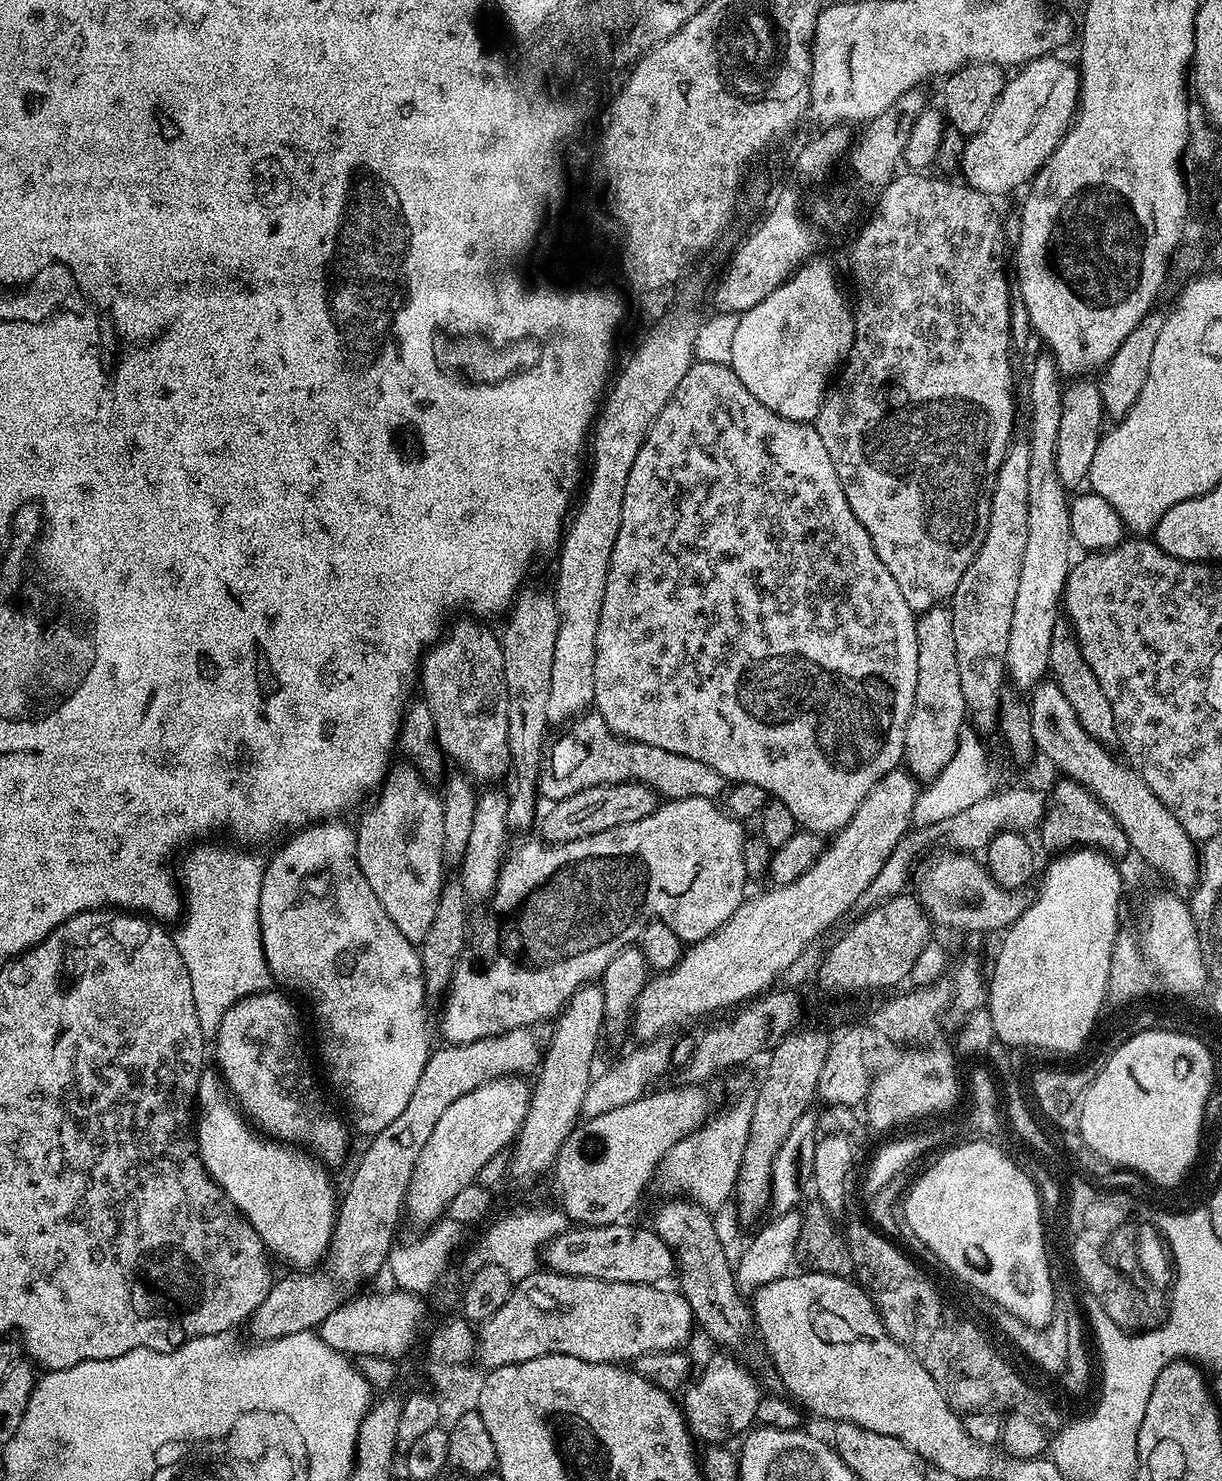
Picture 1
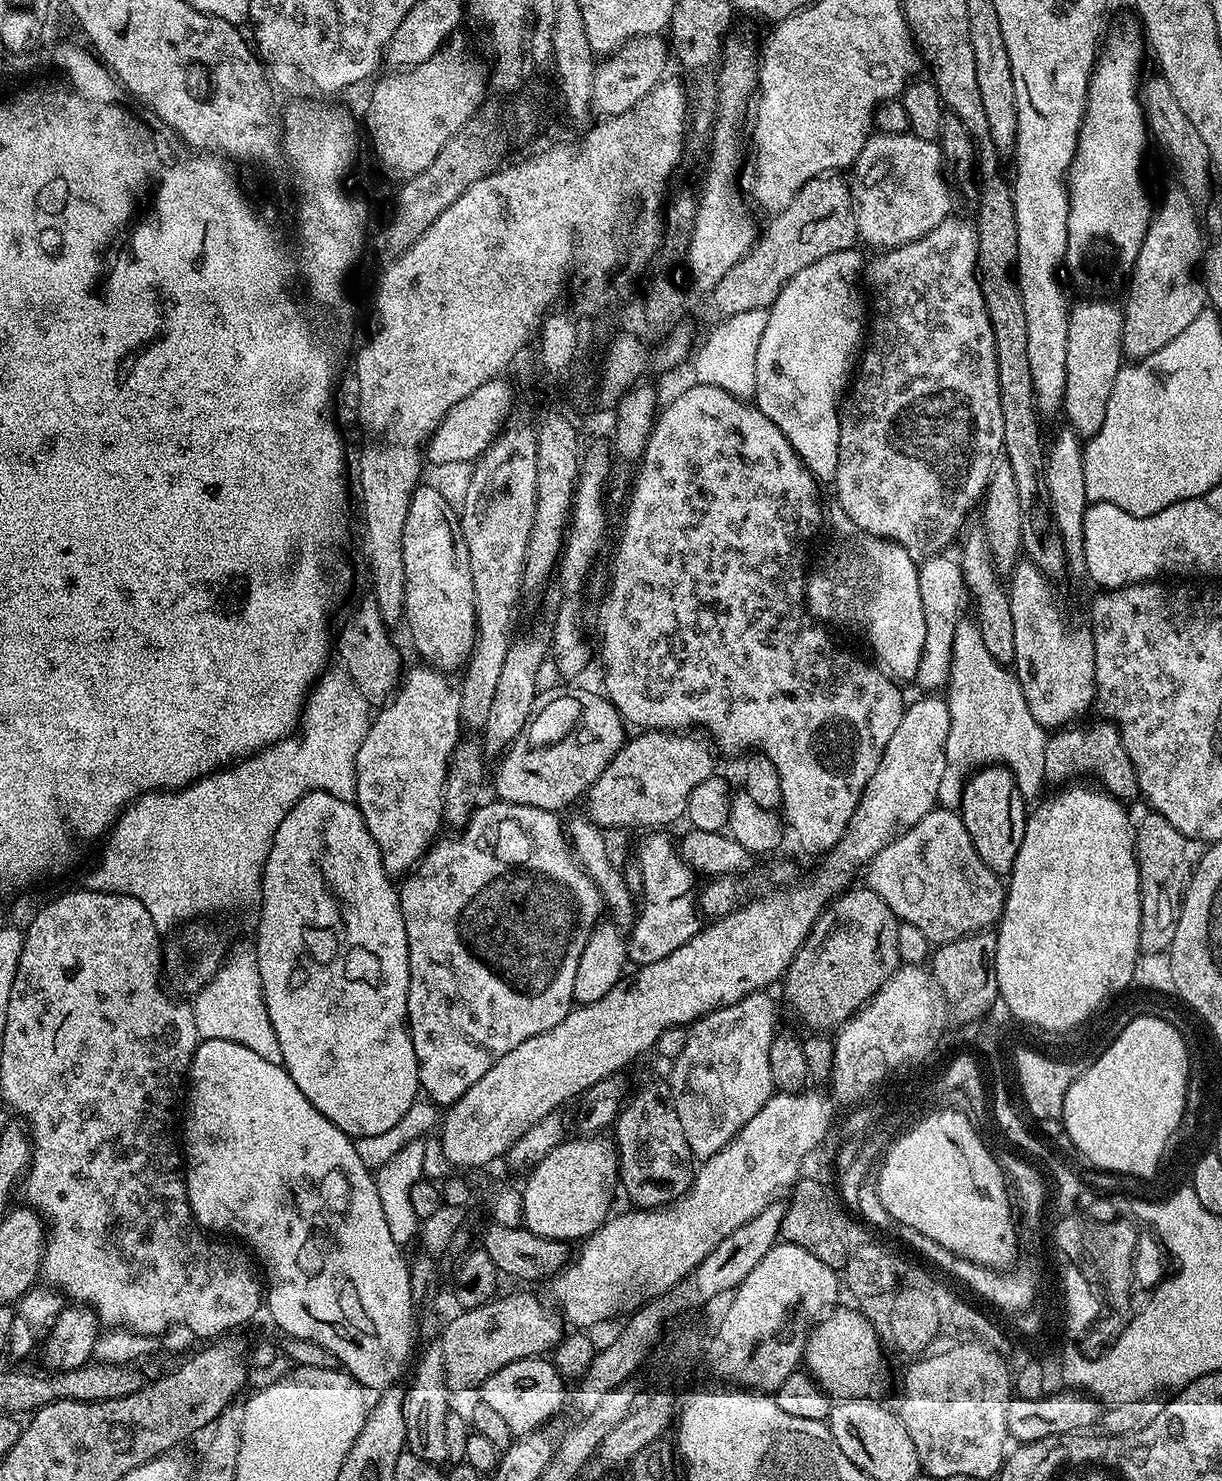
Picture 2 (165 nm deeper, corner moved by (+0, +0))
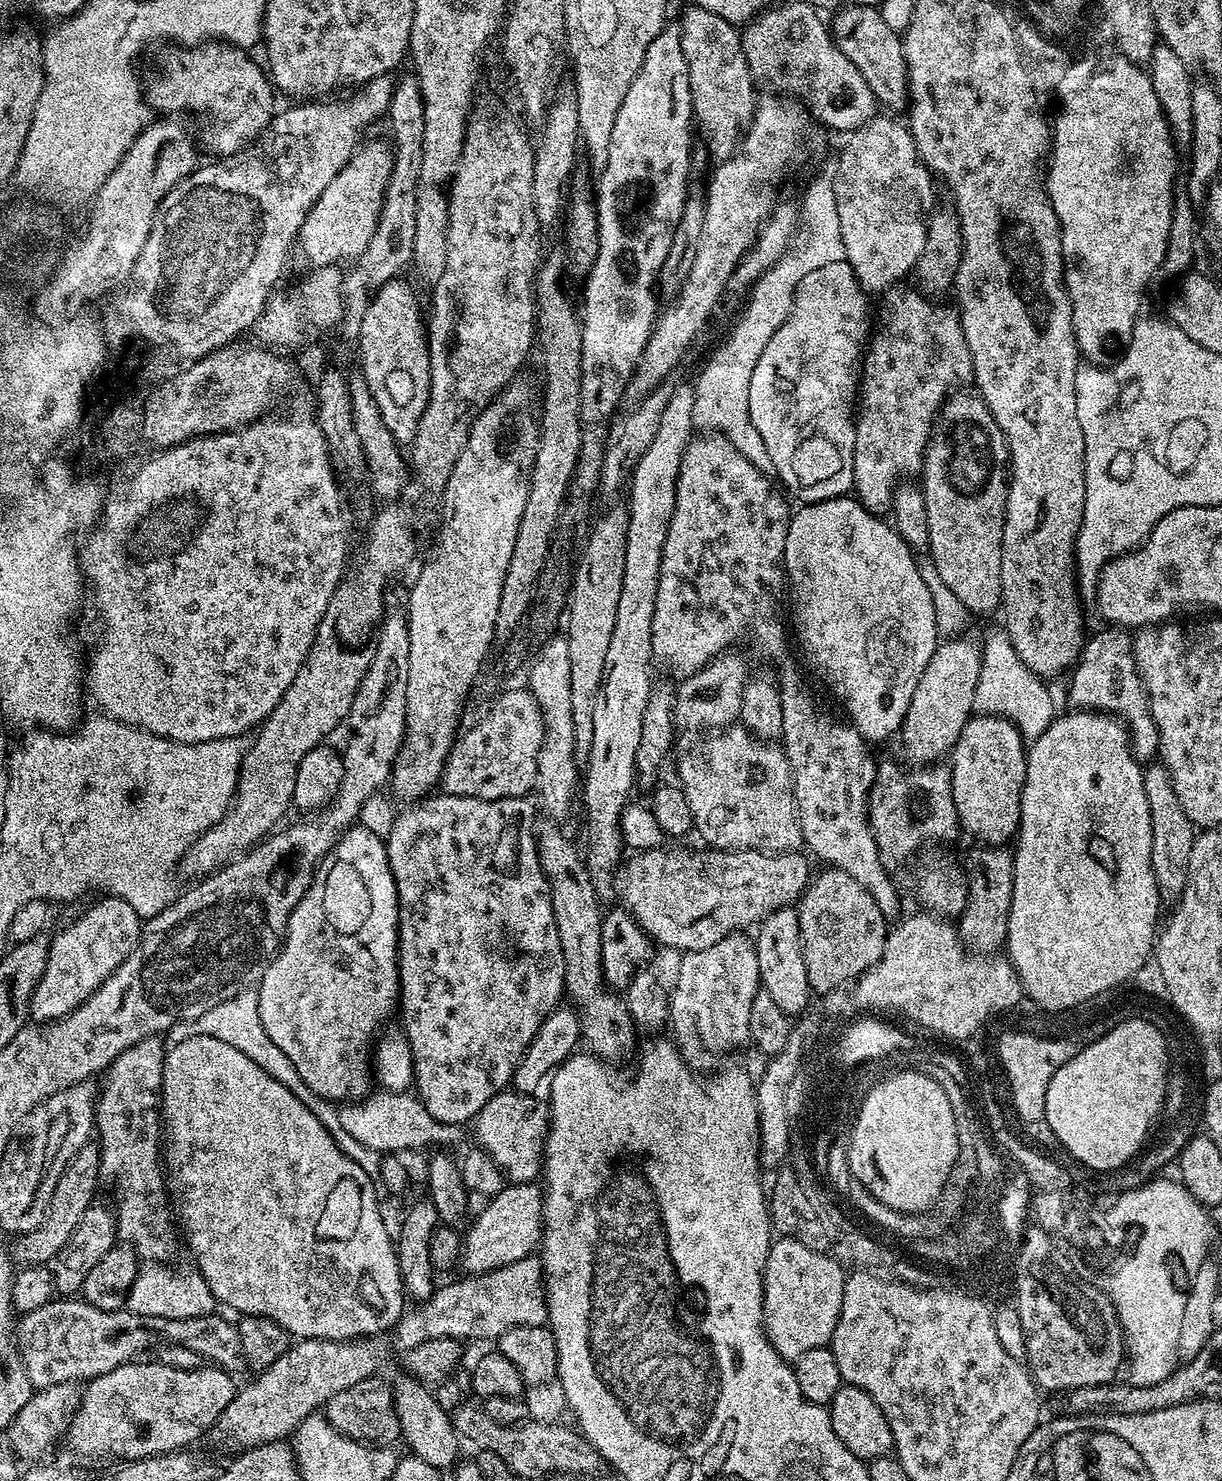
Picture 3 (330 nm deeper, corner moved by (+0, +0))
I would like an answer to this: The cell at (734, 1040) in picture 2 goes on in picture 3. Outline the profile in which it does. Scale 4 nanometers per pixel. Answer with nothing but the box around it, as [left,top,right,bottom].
[670,934,761,1062]

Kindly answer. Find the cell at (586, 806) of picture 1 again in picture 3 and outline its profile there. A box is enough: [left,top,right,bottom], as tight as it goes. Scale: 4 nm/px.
[674,650,748,730]

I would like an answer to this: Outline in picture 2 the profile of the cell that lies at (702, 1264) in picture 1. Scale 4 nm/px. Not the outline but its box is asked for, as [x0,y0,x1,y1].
[614,1080,694,1210]

